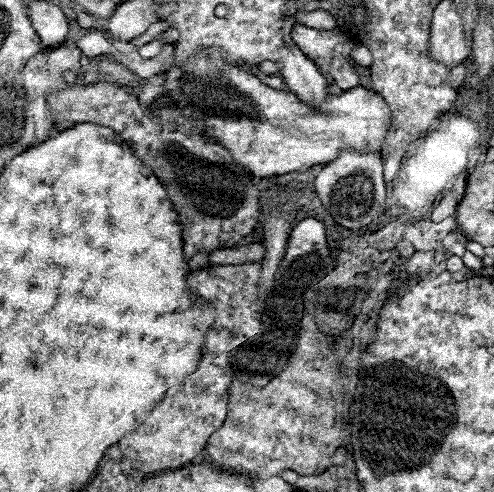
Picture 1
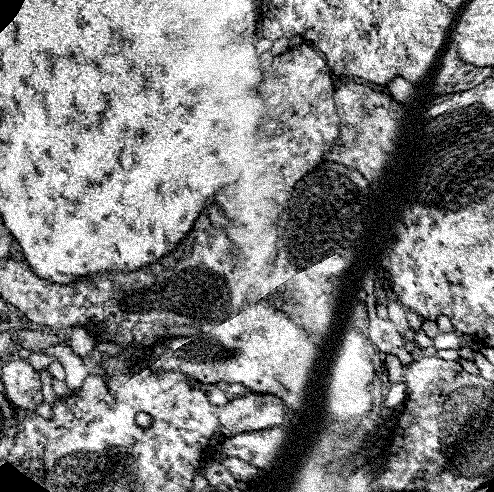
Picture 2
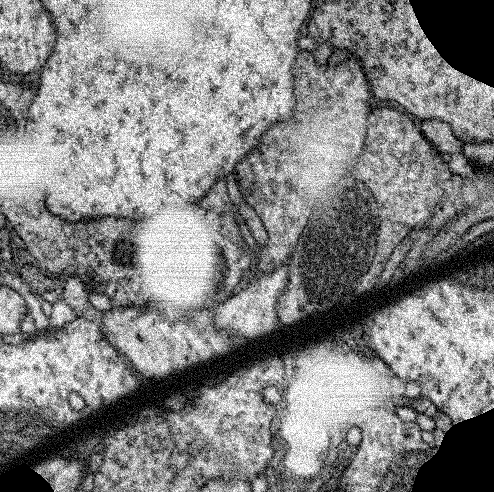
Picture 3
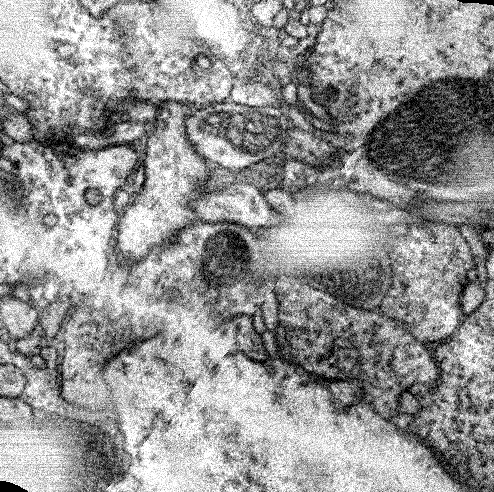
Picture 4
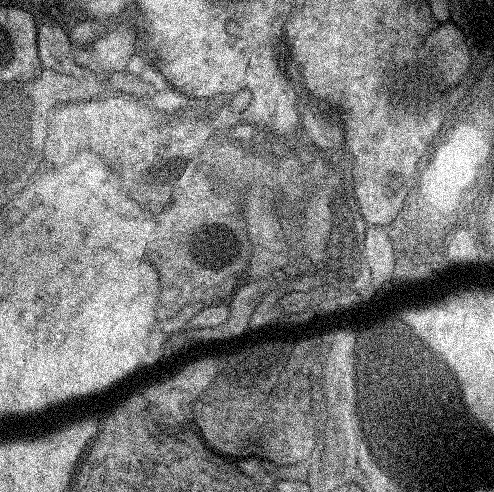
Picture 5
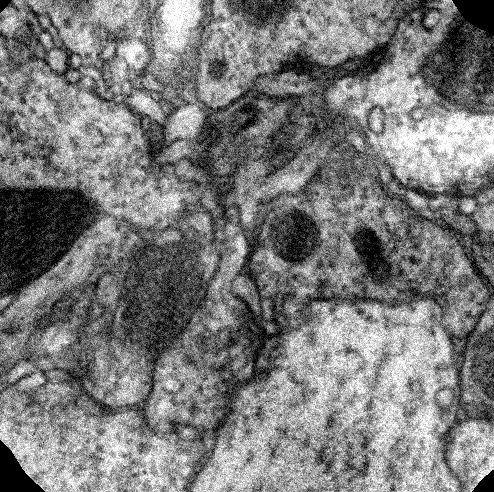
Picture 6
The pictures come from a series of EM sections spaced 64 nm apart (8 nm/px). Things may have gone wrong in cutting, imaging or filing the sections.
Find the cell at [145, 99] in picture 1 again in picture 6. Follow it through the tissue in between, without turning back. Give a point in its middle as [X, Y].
[414, 199]

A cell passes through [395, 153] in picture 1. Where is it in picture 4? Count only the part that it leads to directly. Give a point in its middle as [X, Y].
[255, 95]

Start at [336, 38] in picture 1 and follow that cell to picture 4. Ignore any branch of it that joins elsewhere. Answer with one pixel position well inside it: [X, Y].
[124, 133]

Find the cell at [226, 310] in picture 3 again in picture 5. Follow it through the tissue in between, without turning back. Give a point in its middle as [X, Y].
[269, 250]

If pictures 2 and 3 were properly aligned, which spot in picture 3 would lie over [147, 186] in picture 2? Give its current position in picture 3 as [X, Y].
[173, 145]

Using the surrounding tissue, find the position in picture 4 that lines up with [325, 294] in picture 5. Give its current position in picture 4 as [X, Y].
[290, 155]

